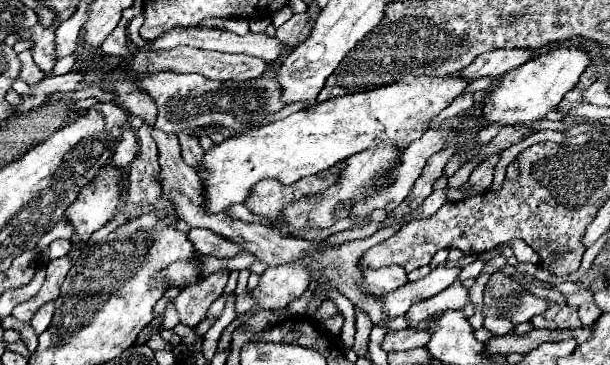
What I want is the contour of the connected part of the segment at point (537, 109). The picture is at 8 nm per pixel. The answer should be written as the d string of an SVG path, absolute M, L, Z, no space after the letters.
M552 45L546 53L532 57L528 63L508 71L498 87L490 93L490 101L494 109L486 109L484 103L484 119L488 125L516 125L516 123L532 123L542 119L548 111L556 109L562 97L576 87L580 75L592 63L590 55L582 47L564 47Z

